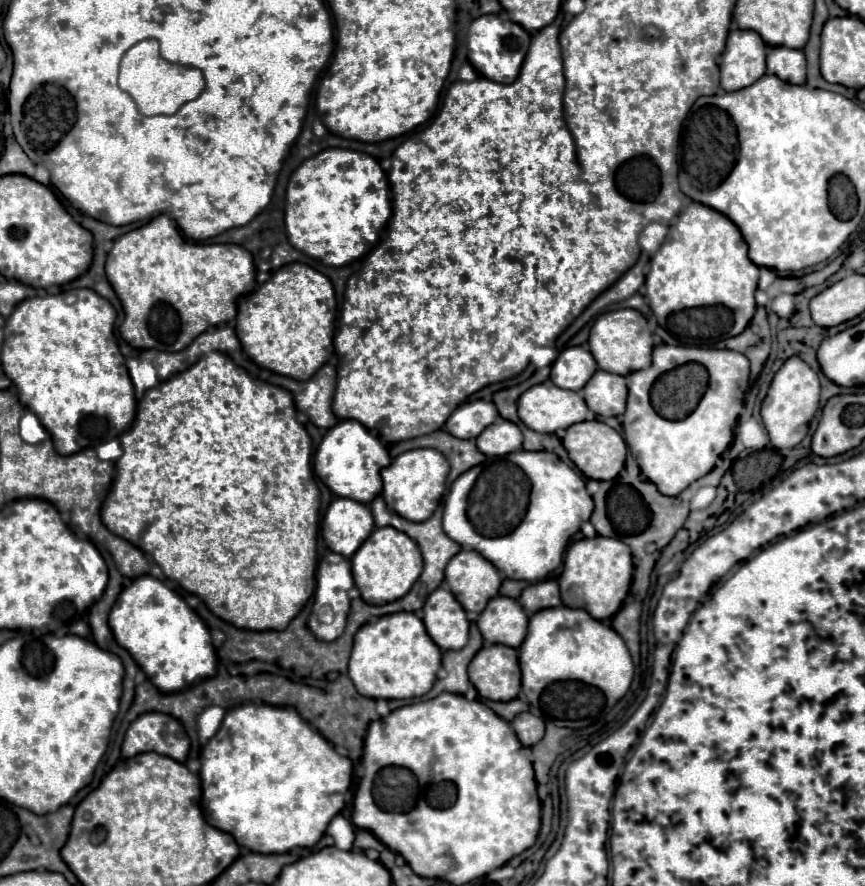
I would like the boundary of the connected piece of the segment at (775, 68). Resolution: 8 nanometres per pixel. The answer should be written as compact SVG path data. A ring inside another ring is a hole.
M784 46L768 50L768 72L790 84L806 82L806 58L802 50L786 50Z

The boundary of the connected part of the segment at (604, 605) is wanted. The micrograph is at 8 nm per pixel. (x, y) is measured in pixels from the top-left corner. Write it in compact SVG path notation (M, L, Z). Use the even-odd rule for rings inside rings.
M582 538L568 546L566 558L564 558L564 572L560 576L560 596L564 606L568 608L582 608L592 618L598 620L610 620L622 606L622 600L626 598L632 582L632 554L630 548L618 540L618 538ZM570 590L580 590L580 596L576 596L578 602L572 602Z

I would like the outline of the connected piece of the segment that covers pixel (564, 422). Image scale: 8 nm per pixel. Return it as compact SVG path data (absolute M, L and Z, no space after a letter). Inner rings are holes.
M550 380L536 384L532 388L528 388L520 400L518 400L518 416L520 420L534 432L546 432L552 434L560 428L568 428L576 422L584 422L588 418L588 406L582 398L580 392L572 392L572 390L562 390L558 386L554 386Z

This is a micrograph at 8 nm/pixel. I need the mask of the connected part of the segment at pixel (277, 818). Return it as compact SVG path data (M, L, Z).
M240 704L232 710L226 712L224 720L222 720L222 726L218 728L218 732L208 740L208 746L204 746L202 750L202 768L200 768L200 780L202 780L202 812L204 812L204 818L206 822L210 822L210 826L222 830L222 832L228 832L234 836L234 840L240 844L240 846L246 846L250 848L252 852L260 852L260 854L282 854L282 852L288 852L292 848L310 848L314 846L328 822L344 808L344 796L350 788L350 782L352 782L352 762L350 758L346 756L340 756L334 746L312 726L308 724L296 708L292 706L272 706L272 704Z

